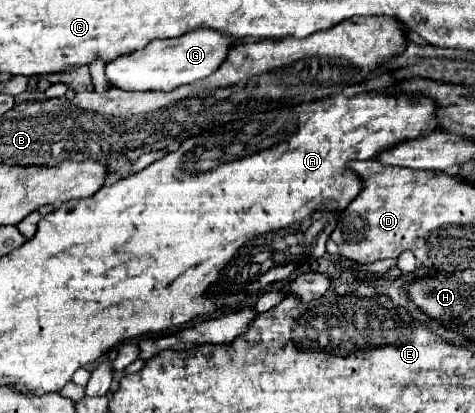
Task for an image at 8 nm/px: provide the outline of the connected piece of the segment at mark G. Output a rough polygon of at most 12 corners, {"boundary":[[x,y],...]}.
{"boundary":[[214,30],[152,40],[106,64],[122,90],[210,76],[234,40]]}

